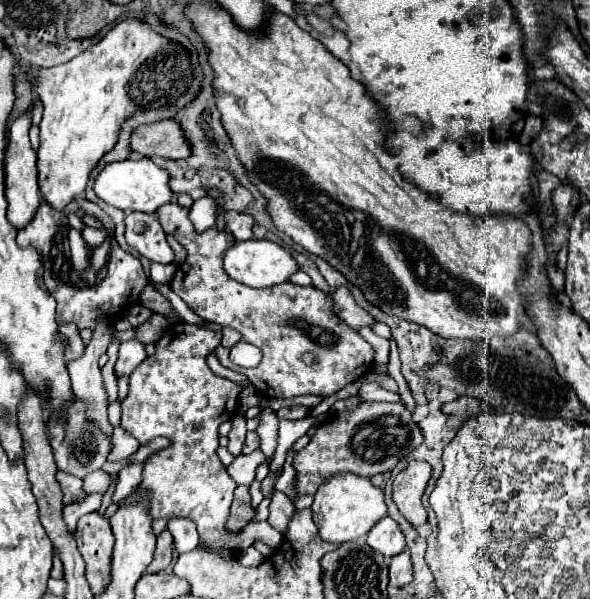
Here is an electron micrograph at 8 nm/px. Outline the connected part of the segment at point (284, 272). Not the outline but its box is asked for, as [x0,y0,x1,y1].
[224,240,298,288]

